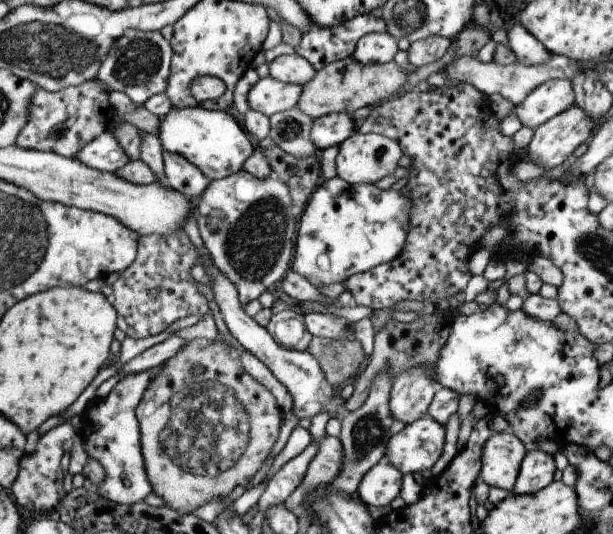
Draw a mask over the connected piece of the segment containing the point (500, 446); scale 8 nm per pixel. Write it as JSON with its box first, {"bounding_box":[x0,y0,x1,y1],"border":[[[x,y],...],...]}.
{"bounding_box":[480,432,526,491],"border":[[[511,432],[492,433],[483,443],[480,456],[480,479],[489,487],[512,491],[526,449]]]}

